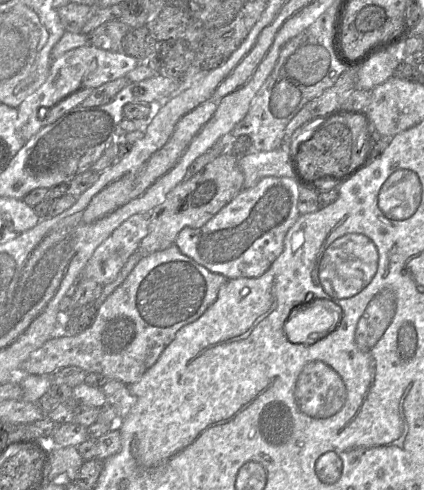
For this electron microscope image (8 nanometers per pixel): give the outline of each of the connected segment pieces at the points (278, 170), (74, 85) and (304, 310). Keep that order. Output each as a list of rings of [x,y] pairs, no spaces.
[[[285,147],[255,152],[239,160],[244,174],[244,188],[254,187],[264,177],[293,178]]]
[[[90,43],[67,51],[52,61],[45,82],[36,91],[27,96],[17,107],[19,135],[25,141],[29,140],[41,128],[46,126],[44,125],[44,119],[47,118],[47,112],[59,101],[78,90],[85,88],[96,89],[110,81],[125,77],[139,64],[140,61],[138,59],[124,52],[111,52],[99,49]]]
[[[316,298],[289,316],[284,332],[290,342],[310,345],[330,333],[339,319],[340,307],[337,304]]]

